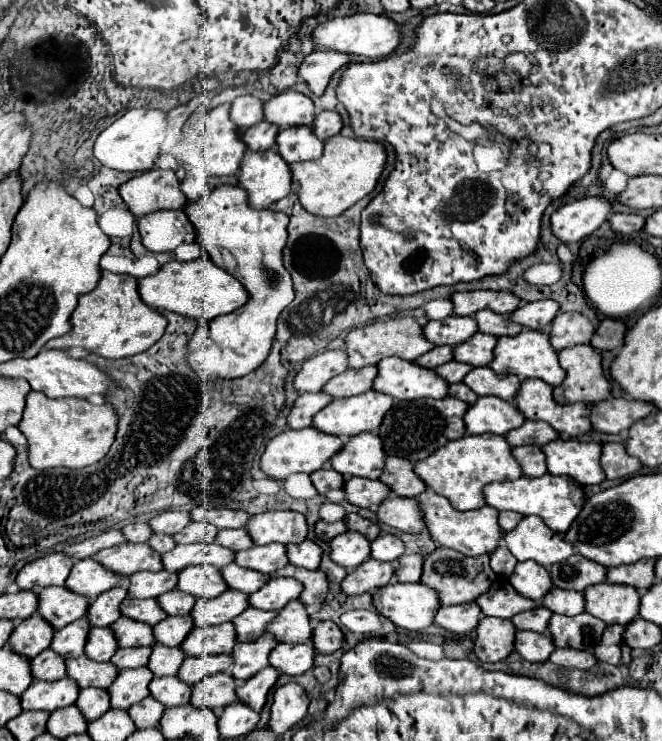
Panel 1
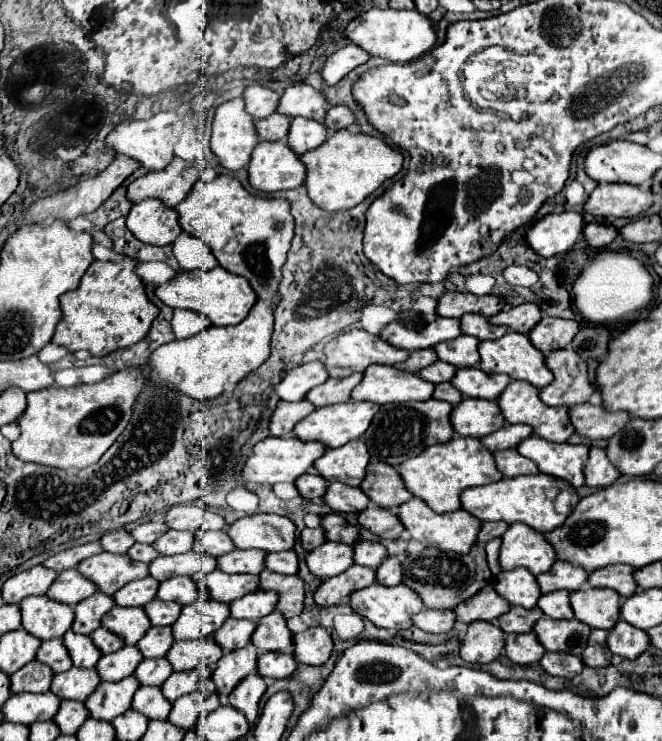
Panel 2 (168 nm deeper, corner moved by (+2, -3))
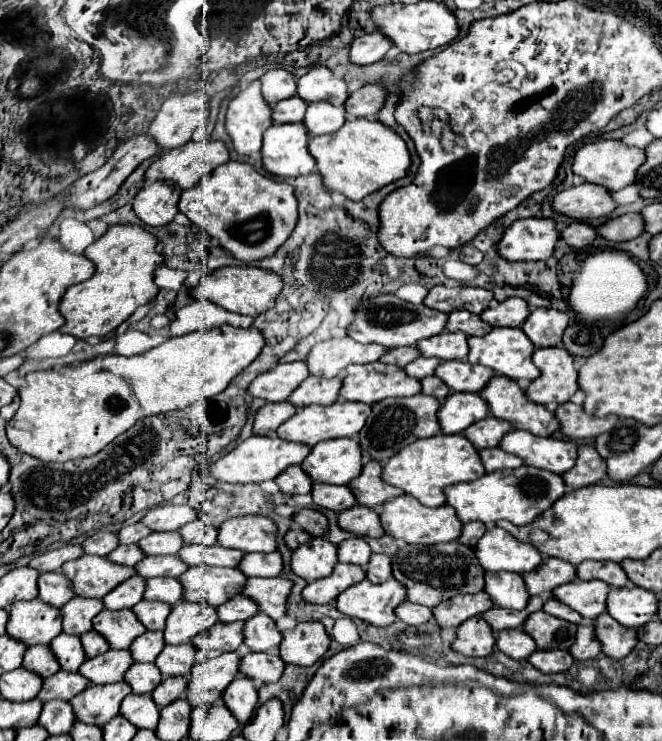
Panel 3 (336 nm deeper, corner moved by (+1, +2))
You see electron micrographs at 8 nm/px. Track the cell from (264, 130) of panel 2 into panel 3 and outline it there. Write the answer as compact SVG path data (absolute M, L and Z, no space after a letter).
M290 96L282 102L278 102L272 108L272 120L276 124L286 124L286 122L300 122L306 114L306 102L300 96Z

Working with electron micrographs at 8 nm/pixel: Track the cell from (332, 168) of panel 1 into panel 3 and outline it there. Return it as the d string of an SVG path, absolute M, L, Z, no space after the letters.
M354 118L354 120L348 120L334 134L314 136L310 140L310 154L316 158L318 172L324 176L324 186L330 192L336 192L336 190L342 192L350 200L362 200L364 196L368 196L368 194L384 188L386 184L404 178L406 172L408 172L408 168L410 168L410 164L412 164L412 158L410 158L406 142L392 128L384 126L378 120L368 120L368 118Z

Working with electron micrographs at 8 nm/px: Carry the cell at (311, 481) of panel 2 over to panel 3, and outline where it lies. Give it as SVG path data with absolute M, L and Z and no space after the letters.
M288 466L286 470L282 470L282 474L278 474L278 478L274 478L274 482L278 484L278 488L284 494L308 494L312 480L306 476L306 472L300 466Z

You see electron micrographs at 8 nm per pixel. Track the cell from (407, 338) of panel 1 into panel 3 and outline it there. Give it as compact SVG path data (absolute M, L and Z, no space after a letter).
M332 338L316 344L308 356L308 372L320 378L340 376L350 364L370 364L376 362L386 348L378 344L358 344L352 338Z

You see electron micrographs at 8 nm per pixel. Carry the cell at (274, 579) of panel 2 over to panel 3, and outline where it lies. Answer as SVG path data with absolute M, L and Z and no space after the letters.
M248 578L242 592L252 598L260 610L272 620L286 614L286 594L290 594L290 580L286 578Z

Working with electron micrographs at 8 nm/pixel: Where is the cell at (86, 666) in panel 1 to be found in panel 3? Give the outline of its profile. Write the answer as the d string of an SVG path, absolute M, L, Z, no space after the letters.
M60 670L54 676L44 680L42 690L38 692L38 700L42 700L42 702L66 700L68 702L70 698L80 694L86 686L88 686L88 682L86 682L86 678L82 678L82 674L78 674L78 672L70 674L66 670Z

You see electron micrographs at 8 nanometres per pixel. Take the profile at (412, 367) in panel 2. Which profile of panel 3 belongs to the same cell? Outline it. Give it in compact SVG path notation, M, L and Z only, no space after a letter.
M410 346L410 348L394 348L394 350L388 350L380 358L380 362L384 362L384 364L396 364L396 366L404 368L408 362L416 360L418 356L420 356L418 354L418 348L414 348L414 346Z

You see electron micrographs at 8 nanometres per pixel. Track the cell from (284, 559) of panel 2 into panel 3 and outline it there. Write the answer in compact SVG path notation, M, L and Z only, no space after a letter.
M270 552L270 554L244 554L238 570L242 574L246 574L248 578L252 576L278 576L282 570L282 558L278 552Z

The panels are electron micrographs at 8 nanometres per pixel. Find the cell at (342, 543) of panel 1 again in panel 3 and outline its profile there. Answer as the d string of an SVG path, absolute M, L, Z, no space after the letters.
M310 538L306 544L296 548L290 558L290 568L296 576L306 582L326 578L336 564L336 546L328 538Z

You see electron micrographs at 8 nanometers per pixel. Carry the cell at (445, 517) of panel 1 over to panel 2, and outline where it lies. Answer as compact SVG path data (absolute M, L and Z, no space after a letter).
M413 497L399 507L399 519L405 525L405 529L411 533L411 537L421 541L425 547L435 547L435 549L441 549L441 551L453 551L453 553L459 553L459 555L469 553L469 549L475 545L477 533L481 529L481 521L477 517L469 515L467 511L461 509L461 511L455 511L455 513L439 515L419 497Z

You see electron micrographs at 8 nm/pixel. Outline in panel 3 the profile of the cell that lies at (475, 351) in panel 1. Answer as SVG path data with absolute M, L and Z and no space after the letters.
M440 332L438 336L426 338L416 344L420 356L434 356L440 360L464 360L468 354L466 334L462 332Z

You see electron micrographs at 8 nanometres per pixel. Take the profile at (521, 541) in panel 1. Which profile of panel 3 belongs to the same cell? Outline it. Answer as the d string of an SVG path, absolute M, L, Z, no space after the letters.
M492 526L484 532L474 552L480 566L484 570L494 572L508 570L522 574L526 570L534 570L534 566L538 566L538 560L542 560L542 556L534 546L516 540L512 534L508 534L498 526Z

